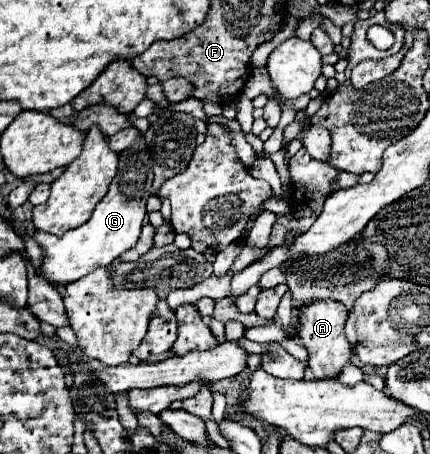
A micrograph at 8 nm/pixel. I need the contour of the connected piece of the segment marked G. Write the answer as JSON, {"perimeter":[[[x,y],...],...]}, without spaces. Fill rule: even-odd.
{"perimeter":[[[141,141],[131,149],[119,153],[117,175],[107,195],[103,197],[103,201],[99,201],[87,223],[67,231],[63,237],[53,237],[51,233],[43,231],[33,233],[33,239],[43,249],[43,259],[37,273],[51,285],[67,285],[85,277],[95,267],[109,265],[121,253],[131,249],[141,233],[141,223],[145,217],[145,201],[151,195],[151,181],[153,181],[151,159]]]}

